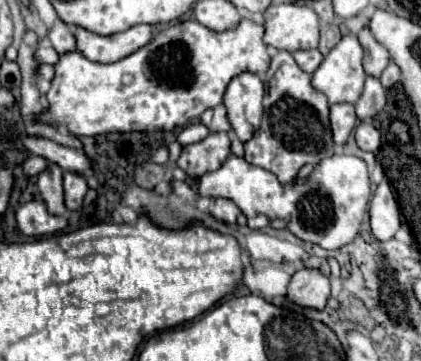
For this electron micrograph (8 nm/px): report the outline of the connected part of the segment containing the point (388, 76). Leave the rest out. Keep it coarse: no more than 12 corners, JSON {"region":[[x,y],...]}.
{"region":[[394,61],[380,75],[380,83],[390,89],[400,79],[400,69]]}

